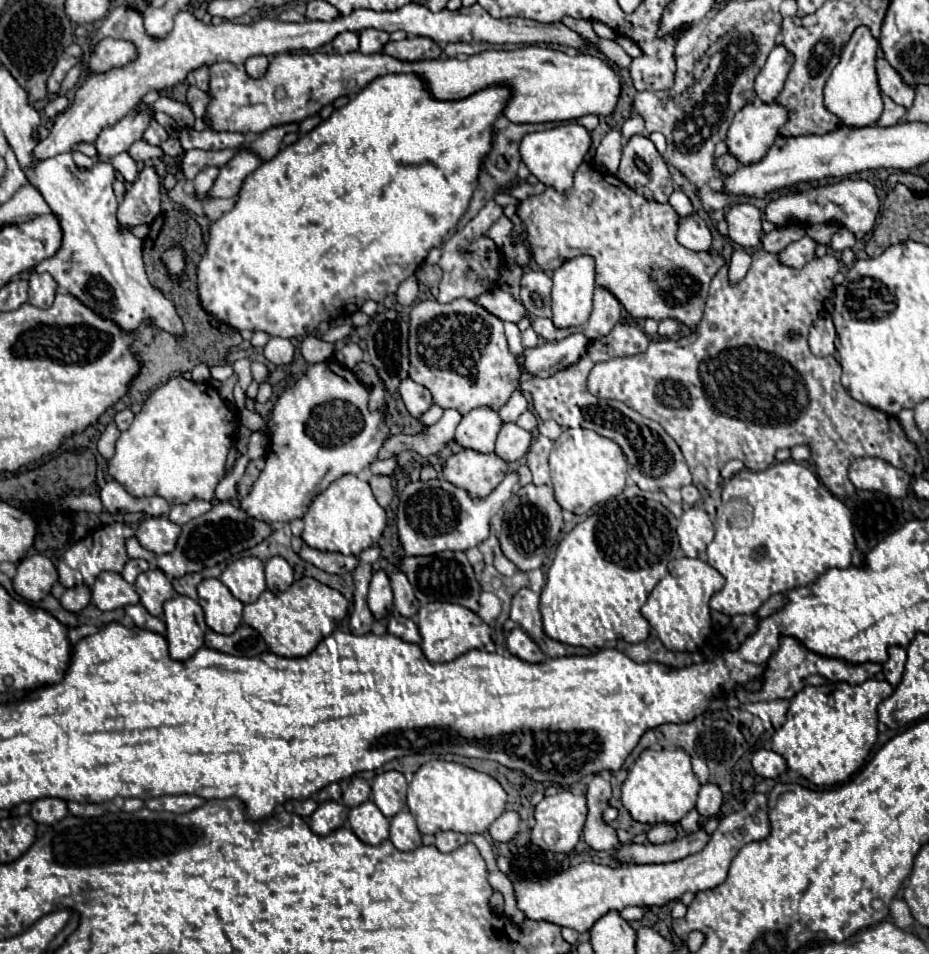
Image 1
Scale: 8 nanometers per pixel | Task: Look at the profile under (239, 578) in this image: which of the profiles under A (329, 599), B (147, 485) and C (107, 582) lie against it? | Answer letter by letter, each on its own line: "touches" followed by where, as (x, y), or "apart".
A: touches (256, 599)
B: apart
C: apart

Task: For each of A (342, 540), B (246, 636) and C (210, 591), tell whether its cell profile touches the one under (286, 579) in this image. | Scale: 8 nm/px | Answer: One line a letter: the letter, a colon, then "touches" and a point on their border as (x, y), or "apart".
A: apart
B: apart
C: apart

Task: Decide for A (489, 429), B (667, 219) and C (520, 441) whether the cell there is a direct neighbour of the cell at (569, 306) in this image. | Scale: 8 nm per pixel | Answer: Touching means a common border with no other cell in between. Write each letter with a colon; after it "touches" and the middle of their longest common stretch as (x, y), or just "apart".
A: apart
B: touches (578, 256)
C: apart

